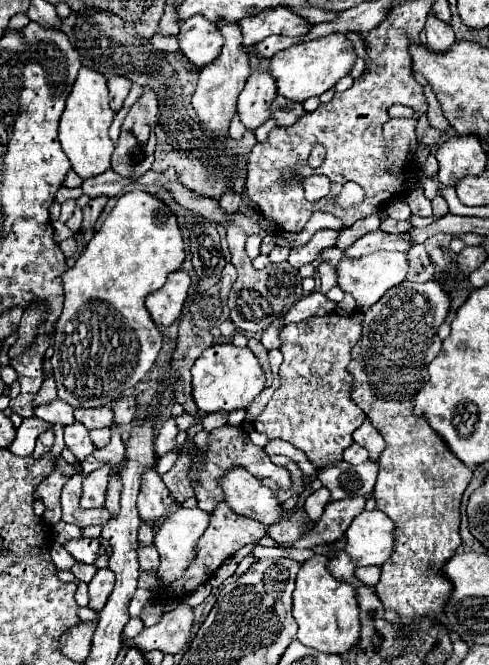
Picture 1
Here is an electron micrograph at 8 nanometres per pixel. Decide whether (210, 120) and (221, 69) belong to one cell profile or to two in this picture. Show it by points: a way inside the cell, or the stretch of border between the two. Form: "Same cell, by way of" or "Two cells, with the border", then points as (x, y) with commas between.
Same cell, by way of (226, 86)

